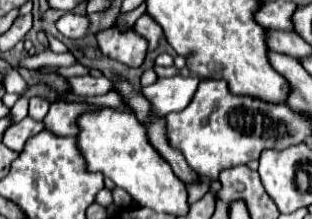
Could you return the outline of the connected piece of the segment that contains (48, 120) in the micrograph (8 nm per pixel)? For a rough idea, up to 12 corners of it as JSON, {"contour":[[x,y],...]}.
{"contour":[[53,102],[43,124],[55,136],[75,136],[75,118],[89,104]]}

